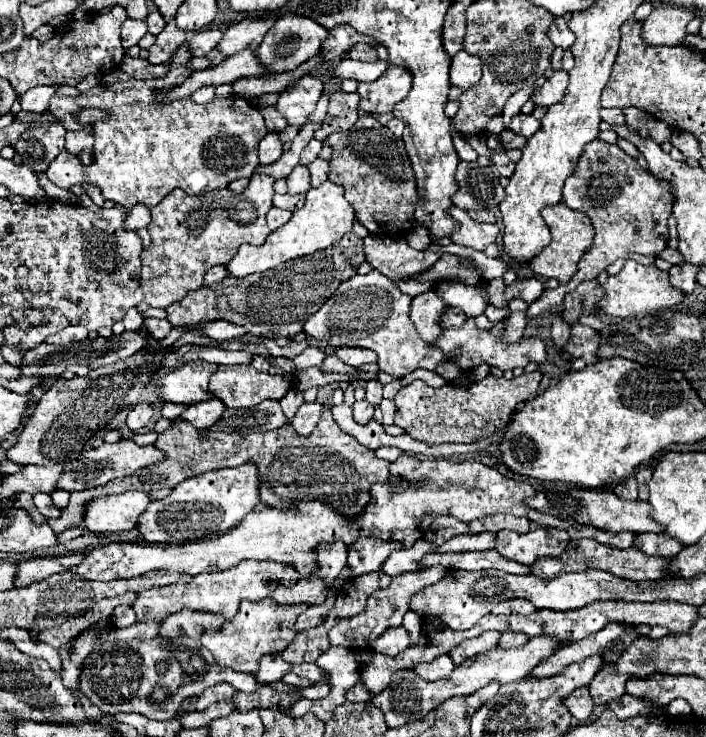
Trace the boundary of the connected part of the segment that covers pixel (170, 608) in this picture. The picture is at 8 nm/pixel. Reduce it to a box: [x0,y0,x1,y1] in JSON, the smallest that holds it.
[133,561,299,623]

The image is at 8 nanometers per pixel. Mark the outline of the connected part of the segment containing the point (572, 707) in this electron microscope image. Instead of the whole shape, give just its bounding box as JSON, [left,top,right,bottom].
[565,687,593,721]

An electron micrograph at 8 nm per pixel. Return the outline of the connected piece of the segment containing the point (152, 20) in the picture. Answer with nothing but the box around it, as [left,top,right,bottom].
[147,11,165,35]

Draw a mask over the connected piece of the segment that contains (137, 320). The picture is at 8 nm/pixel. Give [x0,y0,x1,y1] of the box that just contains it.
[123,307,143,331]

